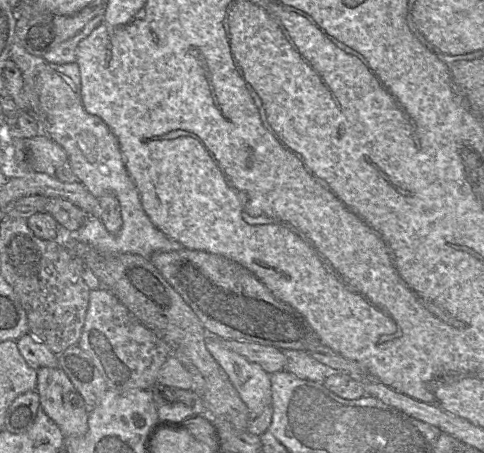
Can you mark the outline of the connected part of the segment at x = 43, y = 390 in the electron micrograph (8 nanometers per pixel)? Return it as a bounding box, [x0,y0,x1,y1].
[36,368,88,437]

